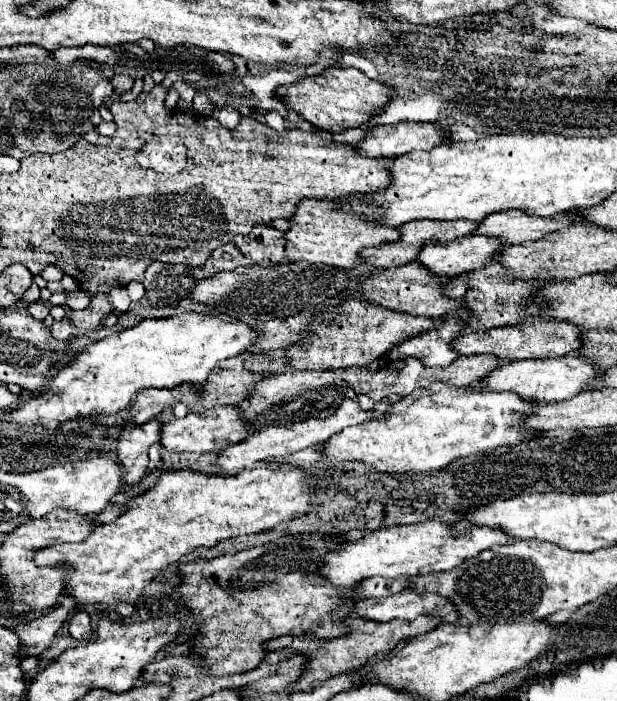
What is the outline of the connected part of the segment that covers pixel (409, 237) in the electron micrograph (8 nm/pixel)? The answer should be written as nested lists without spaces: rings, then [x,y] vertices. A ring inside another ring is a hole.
[[[415,220],[415,222],[407,222],[407,224],[401,226],[401,238],[397,242],[385,244],[381,248],[365,248],[361,252],[361,258],[367,264],[373,264],[377,268],[403,266],[403,264],[417,260],[419,250],[423,250],[423,246],[427,242],[453,242],[461,236],[469,236],[469,234],[475,232],[475,224],[479,226],[479,222],[467,222],[467,220]]]

